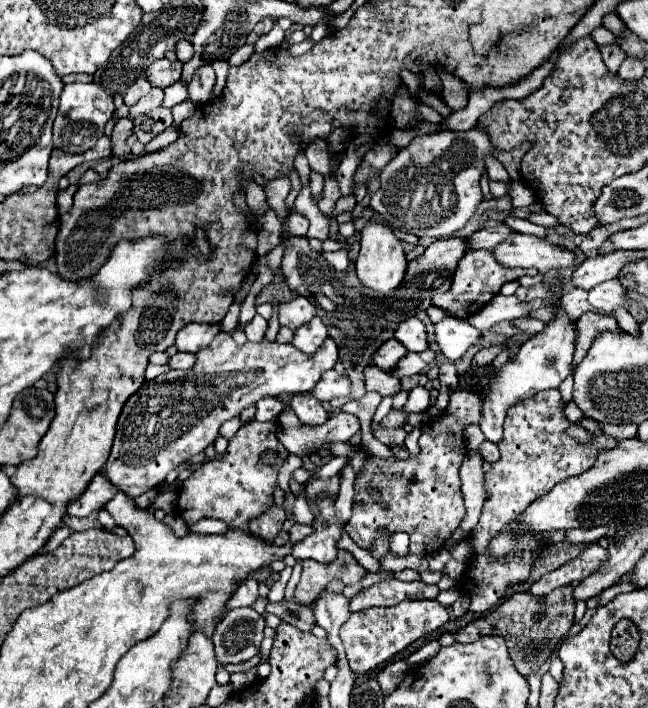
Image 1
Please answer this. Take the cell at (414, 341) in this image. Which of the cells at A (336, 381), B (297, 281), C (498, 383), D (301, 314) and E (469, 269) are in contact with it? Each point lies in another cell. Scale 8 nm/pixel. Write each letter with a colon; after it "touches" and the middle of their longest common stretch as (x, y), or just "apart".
A: apart
B: touches (400, 322)
C: apart
D: apart
E: apart

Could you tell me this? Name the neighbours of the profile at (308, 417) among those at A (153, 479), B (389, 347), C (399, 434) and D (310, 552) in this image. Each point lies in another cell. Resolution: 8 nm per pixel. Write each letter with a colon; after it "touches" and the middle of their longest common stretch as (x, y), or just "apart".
A: touches (303, 392)
B: apart
C: apart
D: apart

